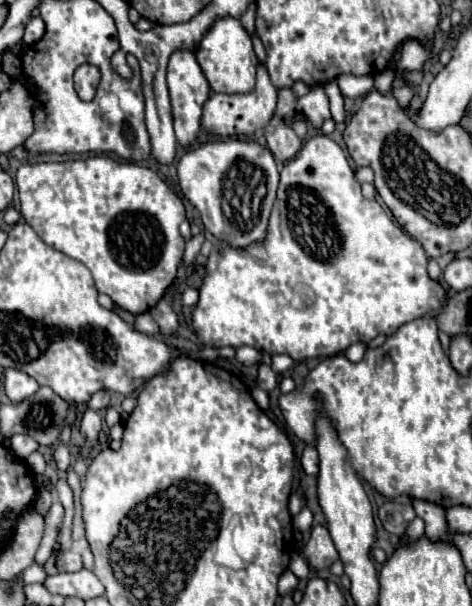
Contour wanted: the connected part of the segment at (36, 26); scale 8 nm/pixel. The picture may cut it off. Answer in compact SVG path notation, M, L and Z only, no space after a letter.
M40 16L30 18L30 22L26 24L26 32L24 32L24 44L34 44L44 36L44 20Z

